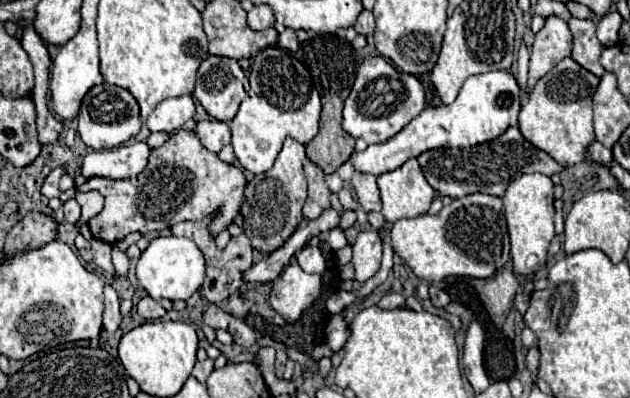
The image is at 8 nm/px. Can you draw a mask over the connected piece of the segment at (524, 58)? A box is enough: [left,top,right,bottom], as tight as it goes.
[518,42,530,94]

